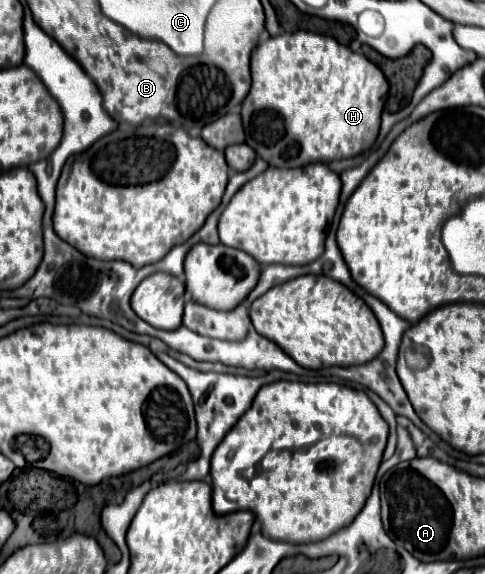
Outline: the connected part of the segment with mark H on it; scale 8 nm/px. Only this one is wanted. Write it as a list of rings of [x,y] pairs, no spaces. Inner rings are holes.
[[[310,32],[272,36],[252,52],[252,88],[242,104],[246,144],[276,168],[298,168],[312,162],[352,158],[374,144],[386,94],[388,82],[382,70],[334,38]]]

